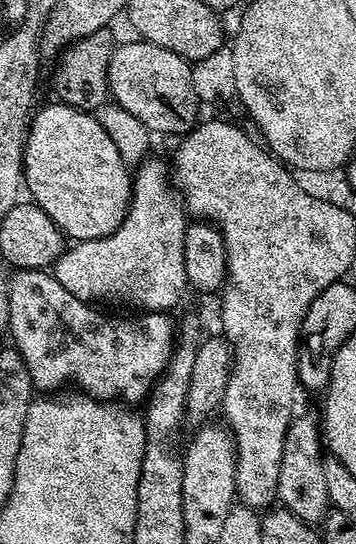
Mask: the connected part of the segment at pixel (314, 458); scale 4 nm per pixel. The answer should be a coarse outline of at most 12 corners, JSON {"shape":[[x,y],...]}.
{"shape":[[295,417],[277,501],[318,524],[330,506],[324,434]]}

